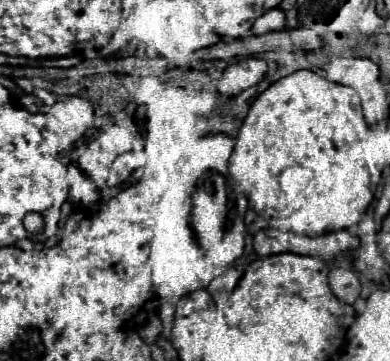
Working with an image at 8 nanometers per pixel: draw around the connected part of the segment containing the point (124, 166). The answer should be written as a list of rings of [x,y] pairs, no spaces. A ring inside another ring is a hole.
[[[130,150],[130,152],[124,152],[124,154],[116,156],[114,162],[112,162],[112,166],[110,166],[108,186],[118,184],[128,172],[132,172],[132,170],[136,170],[136,168],[142,168],[144,164],[146,164],[144,154],[138,152],[138,150]]]

